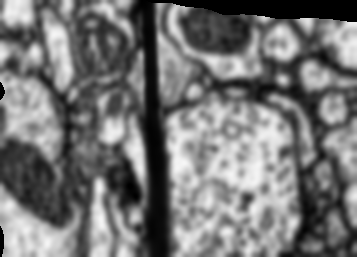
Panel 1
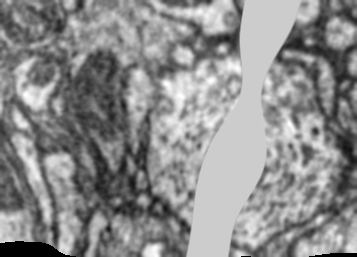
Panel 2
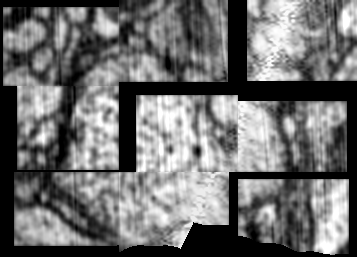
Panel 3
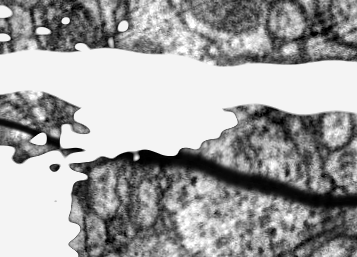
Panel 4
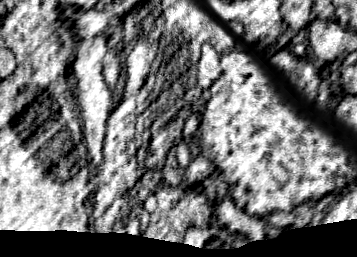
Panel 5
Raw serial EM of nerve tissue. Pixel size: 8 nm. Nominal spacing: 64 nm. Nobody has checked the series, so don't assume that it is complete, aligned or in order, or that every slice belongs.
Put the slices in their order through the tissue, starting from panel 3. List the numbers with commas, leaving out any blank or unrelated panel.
3, 4, 1, 2, 5

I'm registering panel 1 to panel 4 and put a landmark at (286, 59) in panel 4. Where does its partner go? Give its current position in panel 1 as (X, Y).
(280, 87)

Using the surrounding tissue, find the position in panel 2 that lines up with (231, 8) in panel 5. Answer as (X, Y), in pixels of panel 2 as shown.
(185, 6)

